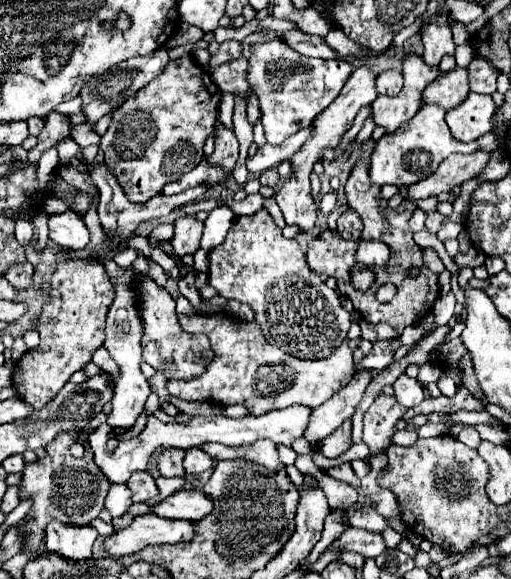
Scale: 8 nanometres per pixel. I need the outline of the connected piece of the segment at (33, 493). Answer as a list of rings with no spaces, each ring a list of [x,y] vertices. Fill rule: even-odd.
[[[62,432],[62,439],[54,439],[46,447],[46,457],[36,459],[34,463],[26,463],[26,469],[22,471],[22,481],[20,481],[20,501],[32,499],[32,507],[26,513],[26,523],[24,523],[24,533],[26,533],[26,543],[24,543],[24,553],[36,551],[38,555],[48,553],[44,541],[46,541],[46,525],[50,521],[60,521],[64,525],[74,525],[74,527],[84,527],[90,525],[94,519],[98,519],[100,511],[104,509],[104,499],[110,491],[110,481],[100,473],[92,459],[92,449],[88,441],[82,441],[82,435],[70,435]],[[74,443],[82,443],[84,447],[84,457],[76,459],[70,453],[70,447]]]

